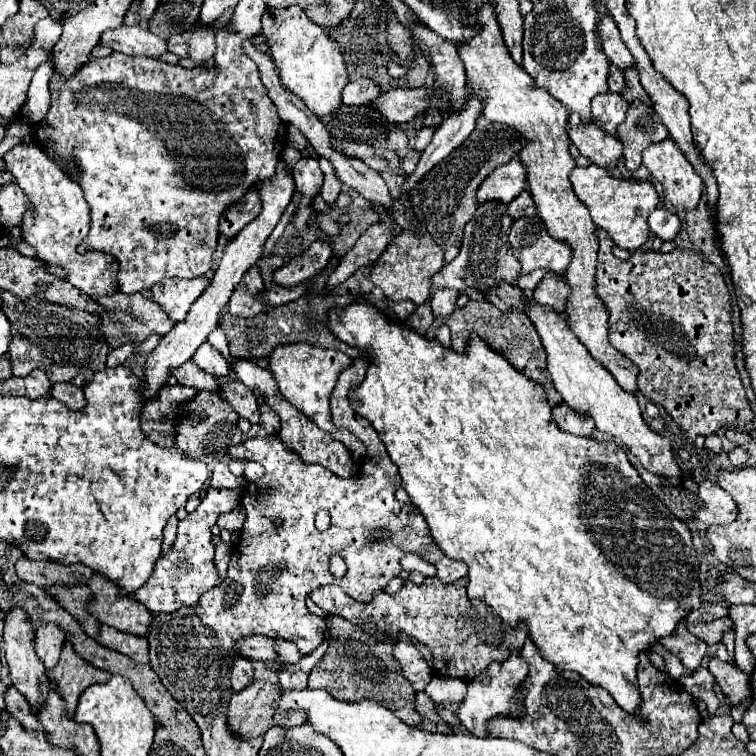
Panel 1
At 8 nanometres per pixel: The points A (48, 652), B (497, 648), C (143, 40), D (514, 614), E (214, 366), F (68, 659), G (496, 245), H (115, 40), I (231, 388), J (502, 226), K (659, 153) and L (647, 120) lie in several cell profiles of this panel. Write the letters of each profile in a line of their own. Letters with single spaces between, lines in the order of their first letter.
A
B
C H
D
E
F
G J
I
K
L

